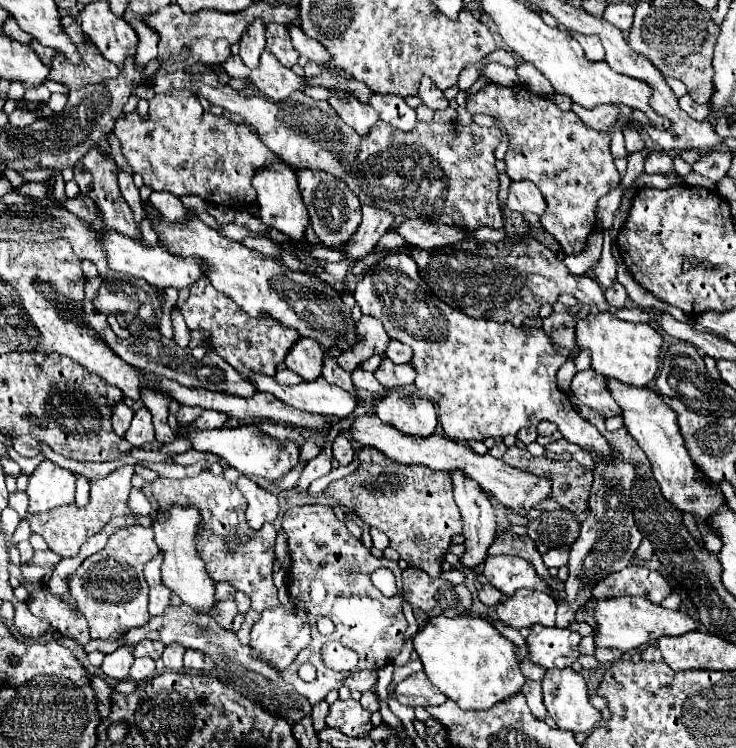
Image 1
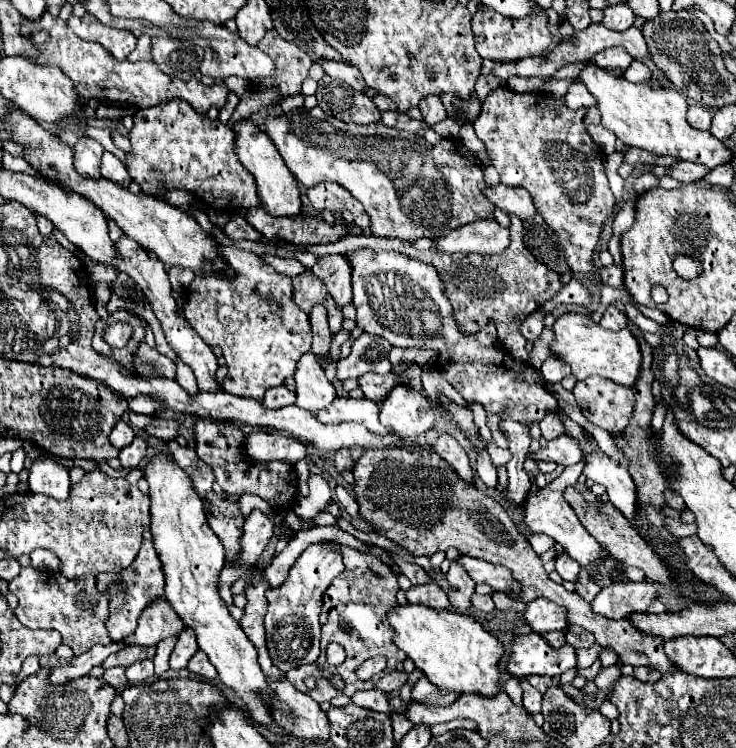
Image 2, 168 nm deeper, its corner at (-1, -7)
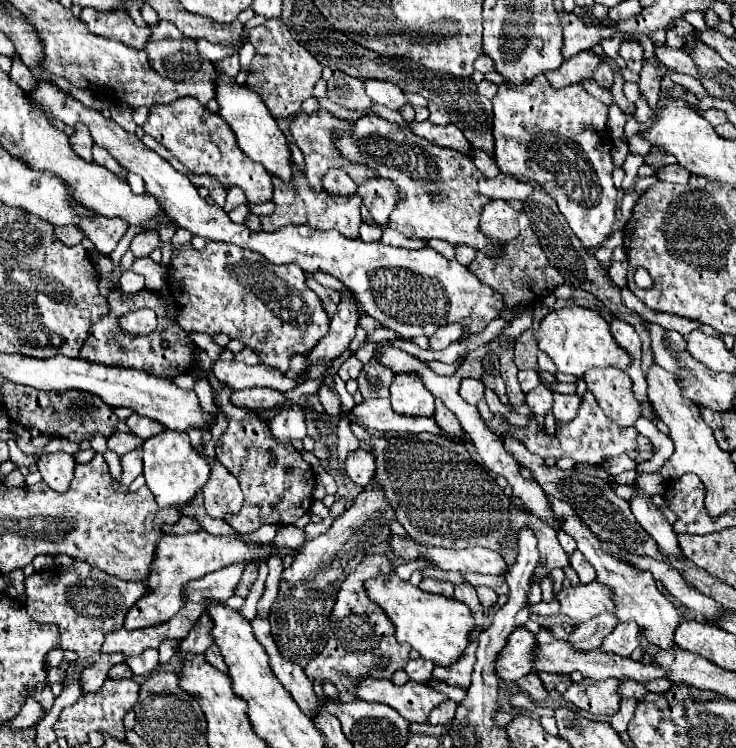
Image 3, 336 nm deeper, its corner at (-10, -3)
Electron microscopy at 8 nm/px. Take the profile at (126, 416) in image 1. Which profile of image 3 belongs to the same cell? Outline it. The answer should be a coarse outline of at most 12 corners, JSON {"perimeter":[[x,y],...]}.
{"perimeter":[[113,433],[107,447],[119,457],[143,441],[133,433]]}

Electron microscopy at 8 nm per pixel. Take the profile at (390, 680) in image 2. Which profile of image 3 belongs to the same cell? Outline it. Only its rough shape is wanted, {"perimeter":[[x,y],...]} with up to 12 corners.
{"perimeter":[[423,657],[411,659],[403,671],[415,683],[425,683],[435,665]]}

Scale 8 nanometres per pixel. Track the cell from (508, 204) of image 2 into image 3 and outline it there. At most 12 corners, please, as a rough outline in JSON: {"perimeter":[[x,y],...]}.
{"perimeter":[[497,175],[479,181],[489,199],[525,201],[533,185]]}

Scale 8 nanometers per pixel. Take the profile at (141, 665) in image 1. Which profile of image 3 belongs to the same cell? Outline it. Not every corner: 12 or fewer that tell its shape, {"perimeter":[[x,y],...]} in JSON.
{"perimeter":[[147,649],[125,663],[135,675],[149,675],[159,665],[159,651]]}

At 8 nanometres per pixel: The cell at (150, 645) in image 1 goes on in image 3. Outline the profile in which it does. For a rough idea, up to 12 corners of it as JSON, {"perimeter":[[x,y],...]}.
{"perimeter":[[103,653],[81,673],[83,691],[95,691],[123,653]]}

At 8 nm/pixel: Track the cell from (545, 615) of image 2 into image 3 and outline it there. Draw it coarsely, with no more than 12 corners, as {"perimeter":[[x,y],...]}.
{"perimeter":[[595,581],[555,593],[575,623],[615,611],[609,589]]}

